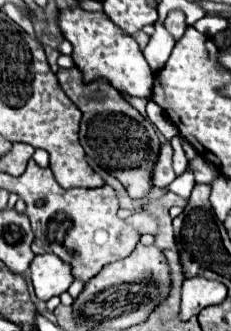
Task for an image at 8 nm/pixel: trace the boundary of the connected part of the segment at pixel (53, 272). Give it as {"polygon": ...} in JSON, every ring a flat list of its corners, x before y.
{"polygon":[[39,254,33,258,29,266,29,276,35,288,35,296,39,300,49,300,53,296,61,296,73,282,71,266,57,260,55,254]]}

